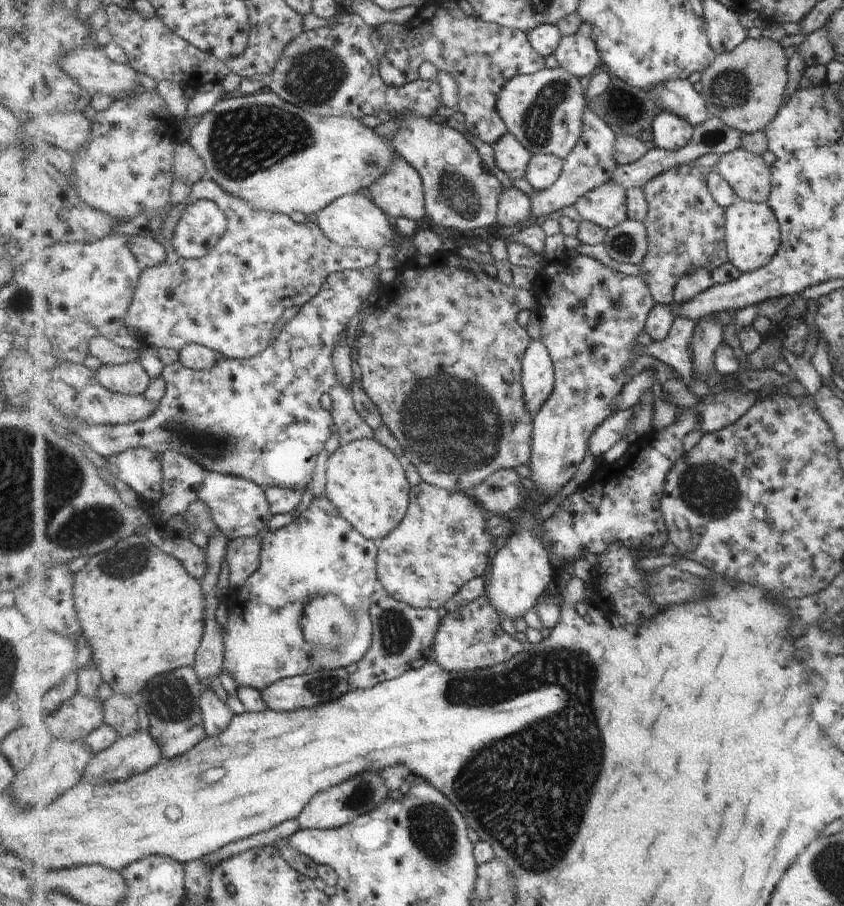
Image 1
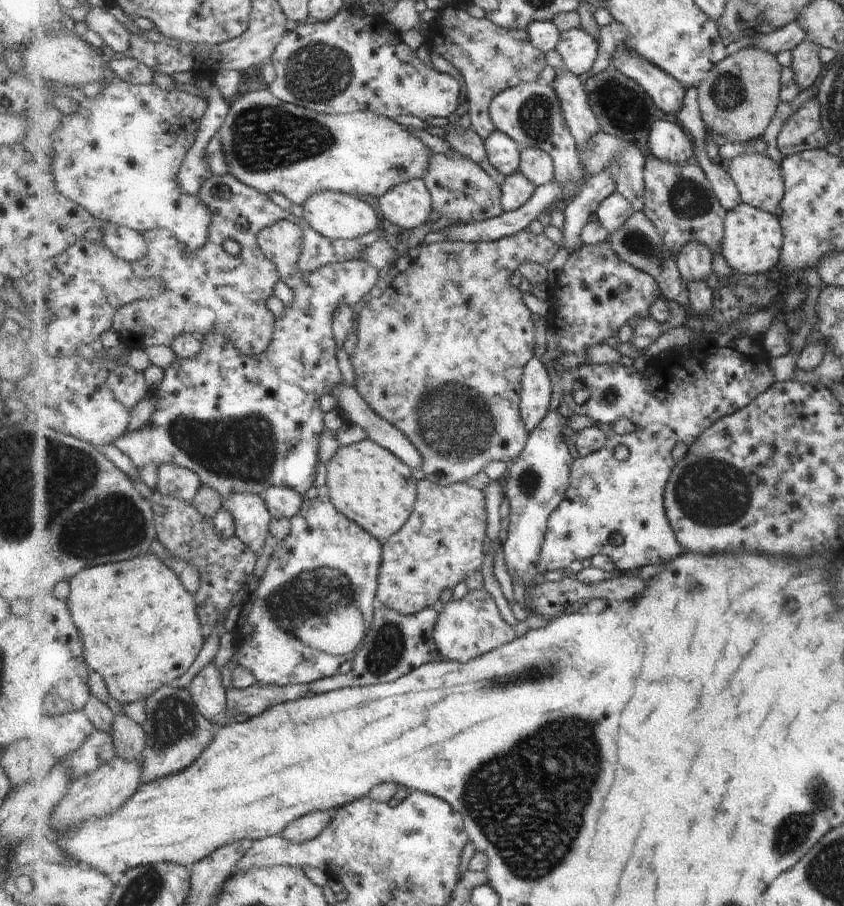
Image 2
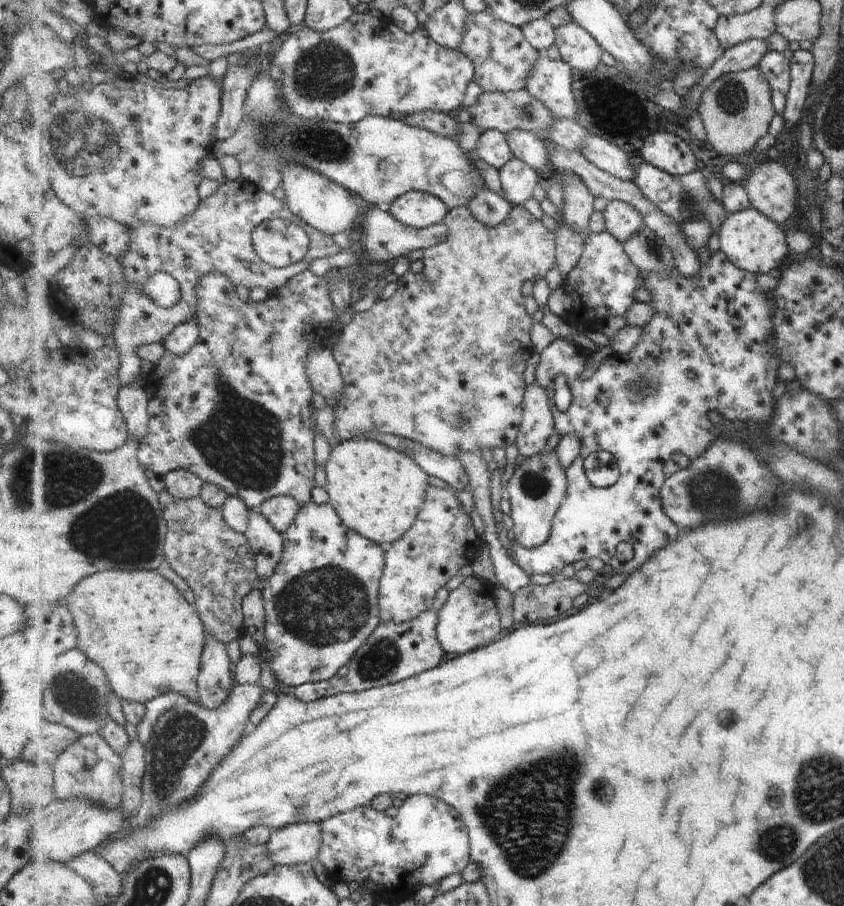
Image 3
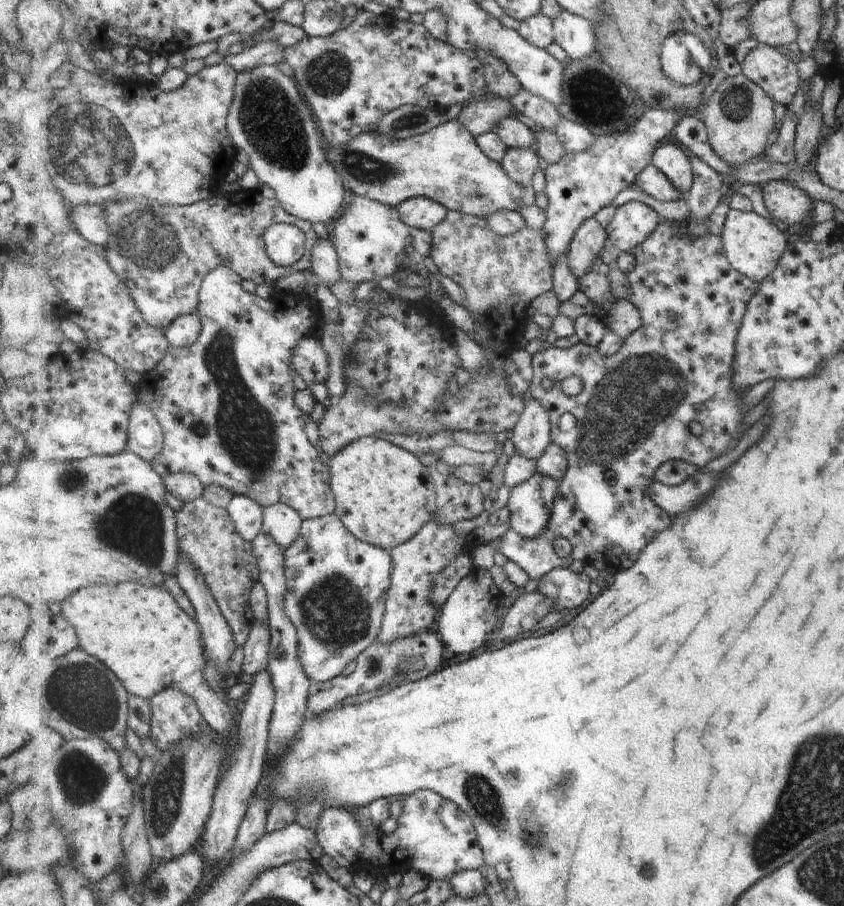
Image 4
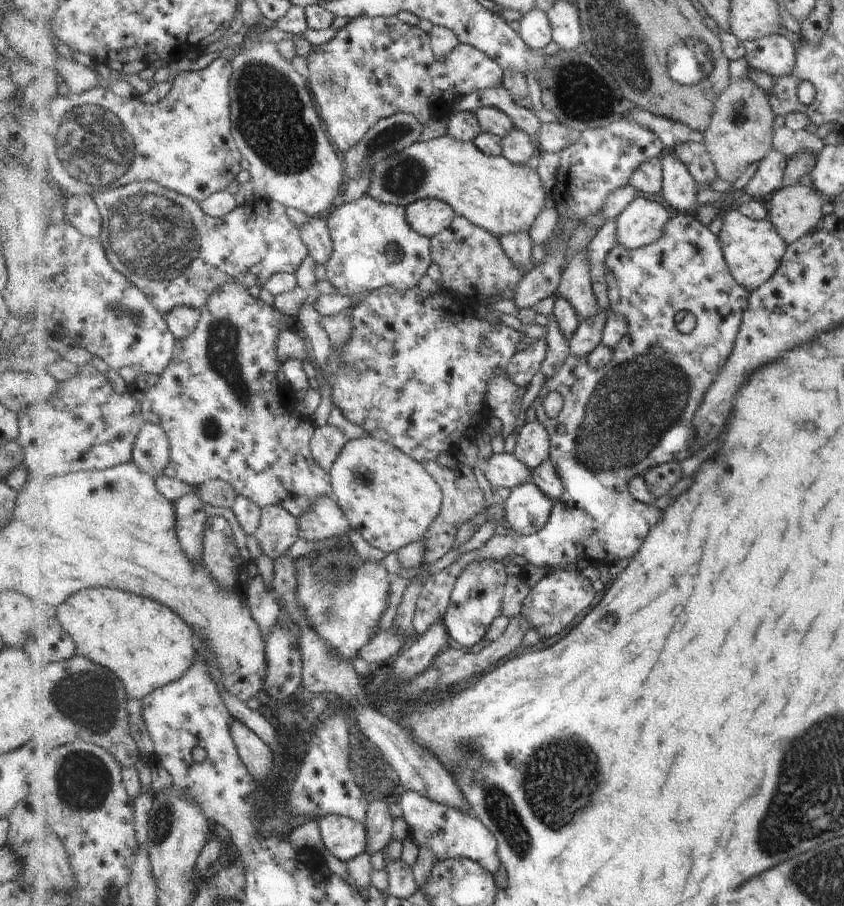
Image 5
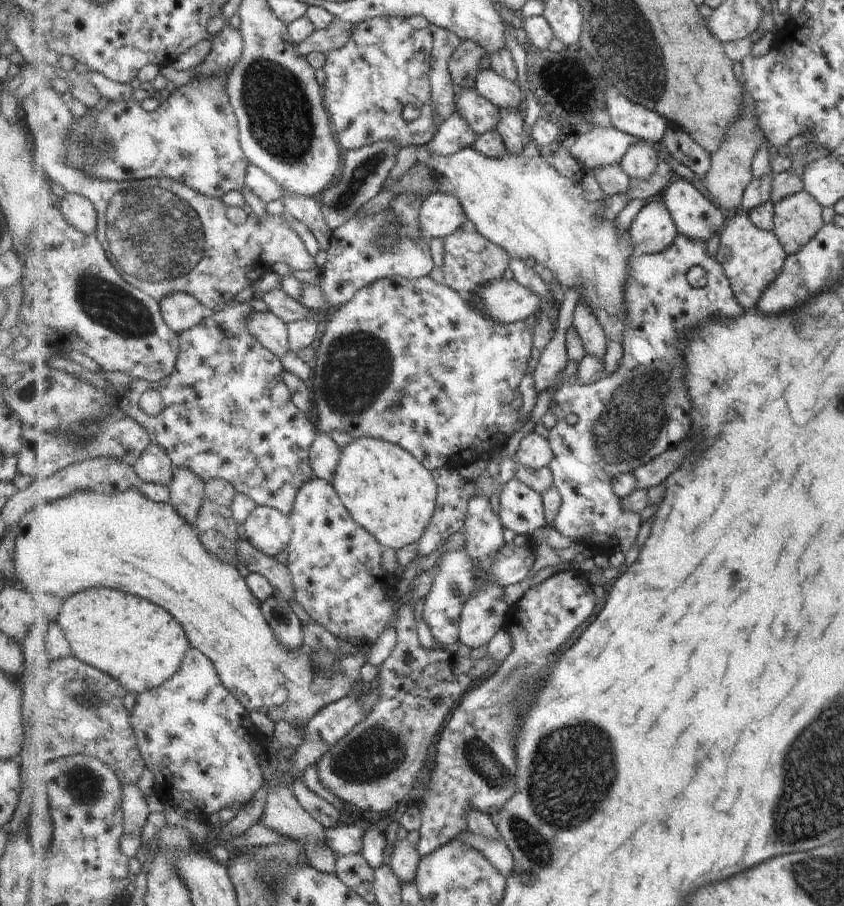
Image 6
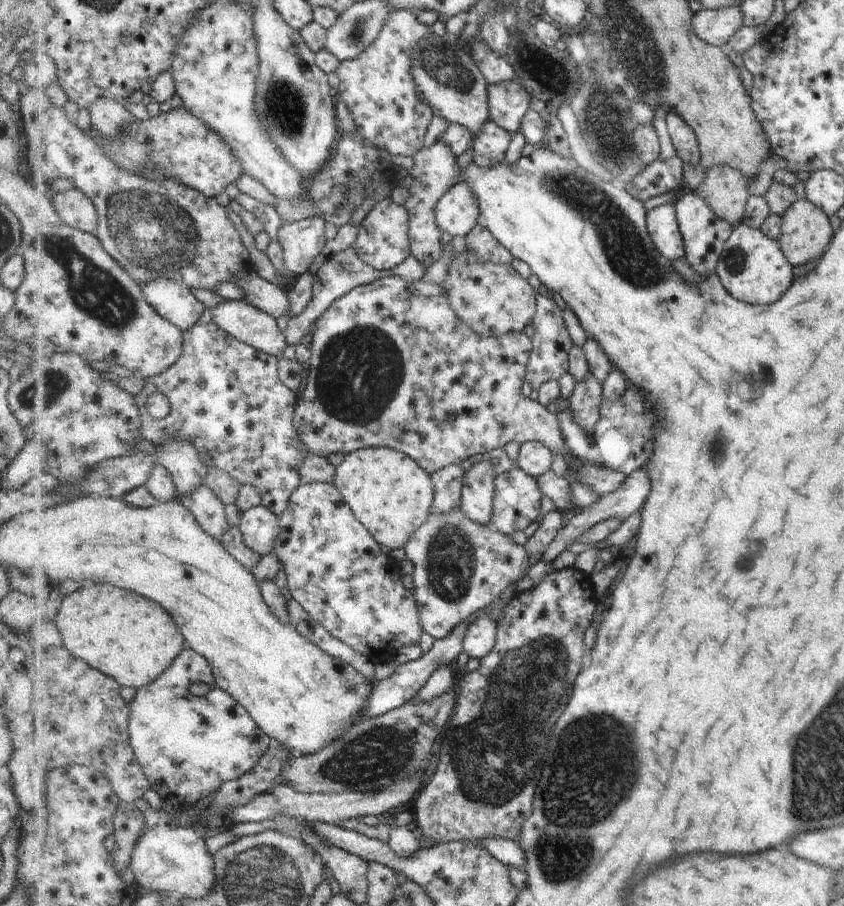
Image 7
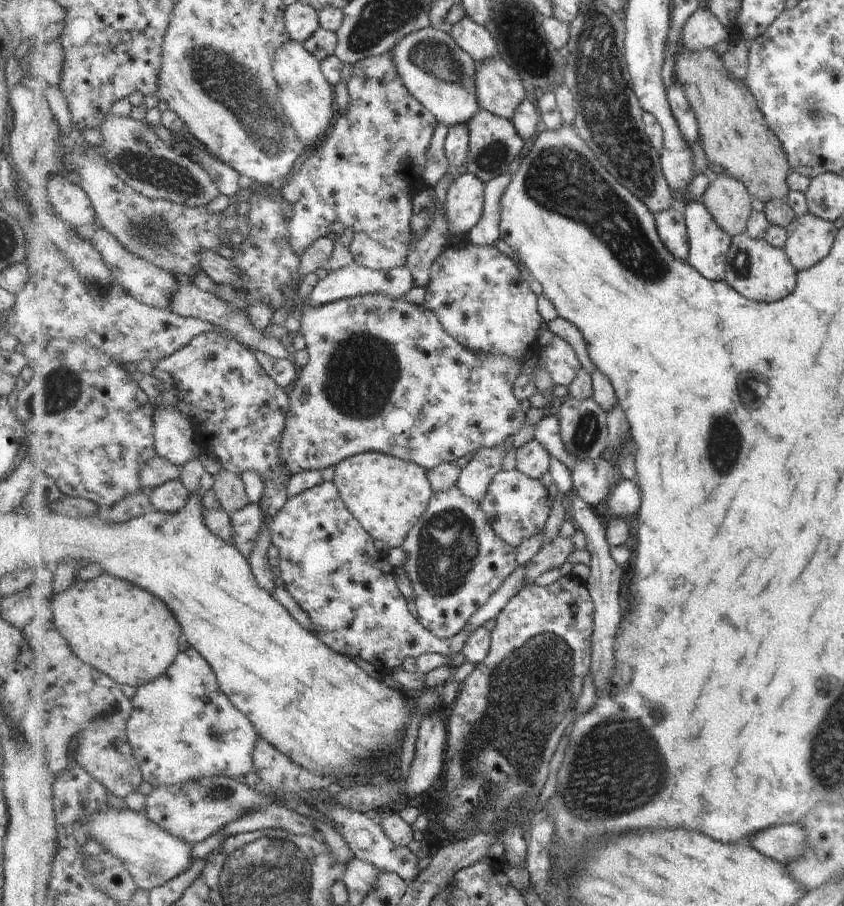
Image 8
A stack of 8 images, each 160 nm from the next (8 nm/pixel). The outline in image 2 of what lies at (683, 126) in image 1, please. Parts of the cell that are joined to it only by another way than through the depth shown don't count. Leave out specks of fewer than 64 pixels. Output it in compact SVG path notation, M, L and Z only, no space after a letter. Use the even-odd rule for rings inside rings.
M656 120L648 133L650 152L658 159L676 165L695 161L692 138L685 131L679 122Z

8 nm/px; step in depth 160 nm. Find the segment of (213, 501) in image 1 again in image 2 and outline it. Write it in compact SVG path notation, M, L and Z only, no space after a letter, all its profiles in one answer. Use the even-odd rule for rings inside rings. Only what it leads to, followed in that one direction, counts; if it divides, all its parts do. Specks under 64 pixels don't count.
M232 493L222 501L233 515L236 535L259 556L269 538L269 522L273 518L266 500L258 494Z

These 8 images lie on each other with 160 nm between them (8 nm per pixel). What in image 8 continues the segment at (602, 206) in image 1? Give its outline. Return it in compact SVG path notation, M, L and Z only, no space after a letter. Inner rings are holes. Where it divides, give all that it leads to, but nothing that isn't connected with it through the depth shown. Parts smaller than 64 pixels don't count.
M673 208L656 215L656 225L660 232L661 240L683 262L688 262L690 244L688 243L688 226L683 209Z

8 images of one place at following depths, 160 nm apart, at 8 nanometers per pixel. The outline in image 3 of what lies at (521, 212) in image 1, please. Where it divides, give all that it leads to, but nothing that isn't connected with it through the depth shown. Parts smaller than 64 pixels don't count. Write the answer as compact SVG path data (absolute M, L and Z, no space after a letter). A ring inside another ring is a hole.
M513 158L500 170L500 181L505 198L513 205L524 205L538 185L544 185L542 178L523 160Z

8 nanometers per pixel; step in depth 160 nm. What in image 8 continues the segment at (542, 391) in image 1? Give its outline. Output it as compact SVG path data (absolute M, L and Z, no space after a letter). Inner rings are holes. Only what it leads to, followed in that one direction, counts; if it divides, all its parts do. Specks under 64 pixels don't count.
M533 439L516 449L517 470L541 480L551 468L552 454L539 442Z

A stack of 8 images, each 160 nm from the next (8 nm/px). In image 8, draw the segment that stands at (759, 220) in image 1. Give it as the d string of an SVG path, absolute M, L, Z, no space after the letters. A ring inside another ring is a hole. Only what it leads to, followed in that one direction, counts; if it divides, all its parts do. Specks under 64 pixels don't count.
M747 233L733 238L733 254L729 254L733 262L729 263L728 276L725 282L729 283L748 299L774 303L783 300L795 292L798 283L798 270L785 249L774 247L772 243L763 239L751 238Z

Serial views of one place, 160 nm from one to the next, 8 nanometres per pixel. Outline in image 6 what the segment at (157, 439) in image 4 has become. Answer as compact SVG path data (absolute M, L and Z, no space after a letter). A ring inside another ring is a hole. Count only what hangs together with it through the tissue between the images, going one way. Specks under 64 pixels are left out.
M155 443L149 446L134 464L141 479L163 486L168 486L172 481L174 467L168 452Z

